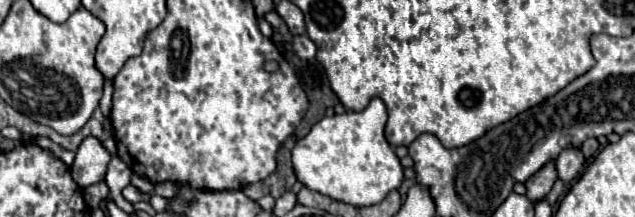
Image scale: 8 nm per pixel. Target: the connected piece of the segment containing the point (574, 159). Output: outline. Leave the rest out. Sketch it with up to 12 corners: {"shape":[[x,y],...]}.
{"shape":[[569,147],[557,157],[557,173],[565,183],[585,167],[579,147]]}

